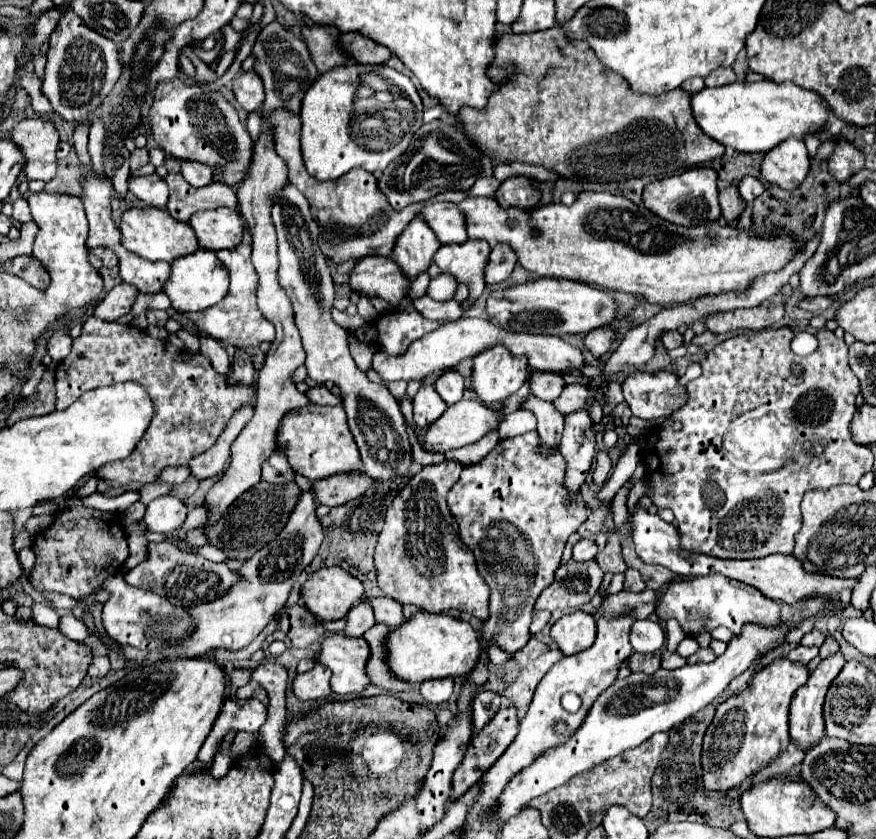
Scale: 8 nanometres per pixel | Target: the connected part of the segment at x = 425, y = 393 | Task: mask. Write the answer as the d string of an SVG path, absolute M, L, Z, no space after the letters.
M422 385L418 389L412 405L414 405L414 423L416 425L432 423L432 419L440 417L440 413L444 413L444 409L448 407L432 385Z

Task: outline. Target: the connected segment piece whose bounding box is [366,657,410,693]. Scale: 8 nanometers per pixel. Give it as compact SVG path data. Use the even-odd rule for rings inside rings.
M368 657L368 661L366 661L366 675L368 675L372 685L378 685L378 687L382 687L386 691L392 691L392 693L410 689L410 685L404 685L402 681L396 681L388 673L386 665L380 665L380 659L374 659L374 657Z

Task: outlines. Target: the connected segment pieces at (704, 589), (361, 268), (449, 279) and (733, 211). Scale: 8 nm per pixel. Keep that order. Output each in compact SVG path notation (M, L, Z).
M708 575L708 577L692 577L688 581L674 579L668 583L666 591L656 601L656 615L662 621L676 619L686 635L696 637L702 629L712 631L718 625L728 627L734 635L740 633L742 623L758 623L758 625L778 625L780 623L780 603L764 597L756 587L728 579L724 575Z
M382 255L362 257L350 271L350 289L364 297L380 297L392 307L406 297L410 283L402 269Z
M440 273L438 277L434 277L428 285L428 295L434 299L434 301L448 301L454 297L456 293L456 279L448 273Z
M728 185L726 189L720 191L720 207L722 207L722 217L726 221L734 221L742 215L746 209L746 201L740 197L736 185Z

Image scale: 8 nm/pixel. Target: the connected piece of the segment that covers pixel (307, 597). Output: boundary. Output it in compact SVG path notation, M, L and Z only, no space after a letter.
M322 567L314 571L300 587L300 599L322 621L346 617L352 605L362 601L364 585L340 567Z

